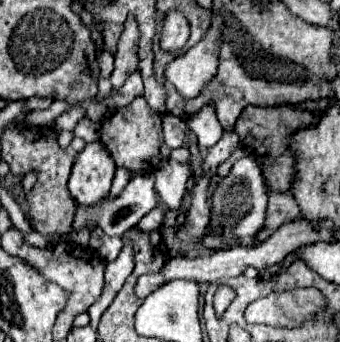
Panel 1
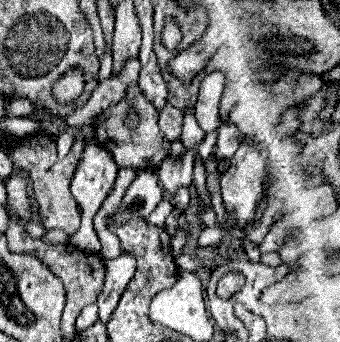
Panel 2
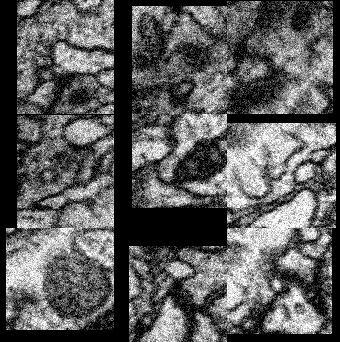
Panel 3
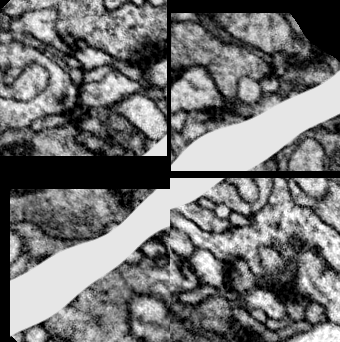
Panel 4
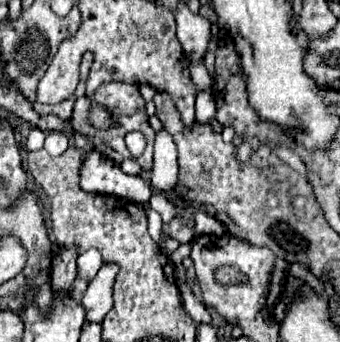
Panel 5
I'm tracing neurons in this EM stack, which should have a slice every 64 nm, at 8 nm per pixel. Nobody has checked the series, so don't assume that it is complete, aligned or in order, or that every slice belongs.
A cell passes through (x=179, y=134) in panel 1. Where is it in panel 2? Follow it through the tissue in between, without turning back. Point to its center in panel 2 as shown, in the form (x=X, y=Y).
(x=172, y=121)

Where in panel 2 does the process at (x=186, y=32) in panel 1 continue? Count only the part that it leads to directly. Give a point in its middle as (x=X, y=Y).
(x=171, y=36)

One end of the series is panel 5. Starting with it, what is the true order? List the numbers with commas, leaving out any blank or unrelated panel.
5, 4, 3, 2, 1

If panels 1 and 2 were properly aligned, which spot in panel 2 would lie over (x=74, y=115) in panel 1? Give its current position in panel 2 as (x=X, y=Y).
(x=72, y=114)

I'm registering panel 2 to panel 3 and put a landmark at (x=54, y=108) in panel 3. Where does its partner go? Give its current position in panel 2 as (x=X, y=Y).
(x=71, y=251)

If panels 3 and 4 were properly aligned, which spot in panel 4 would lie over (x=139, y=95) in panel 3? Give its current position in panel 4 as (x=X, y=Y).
(x=201, y=336)

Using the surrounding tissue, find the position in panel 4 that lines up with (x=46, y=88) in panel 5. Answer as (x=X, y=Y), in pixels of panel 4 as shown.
(x=311, y=154)

